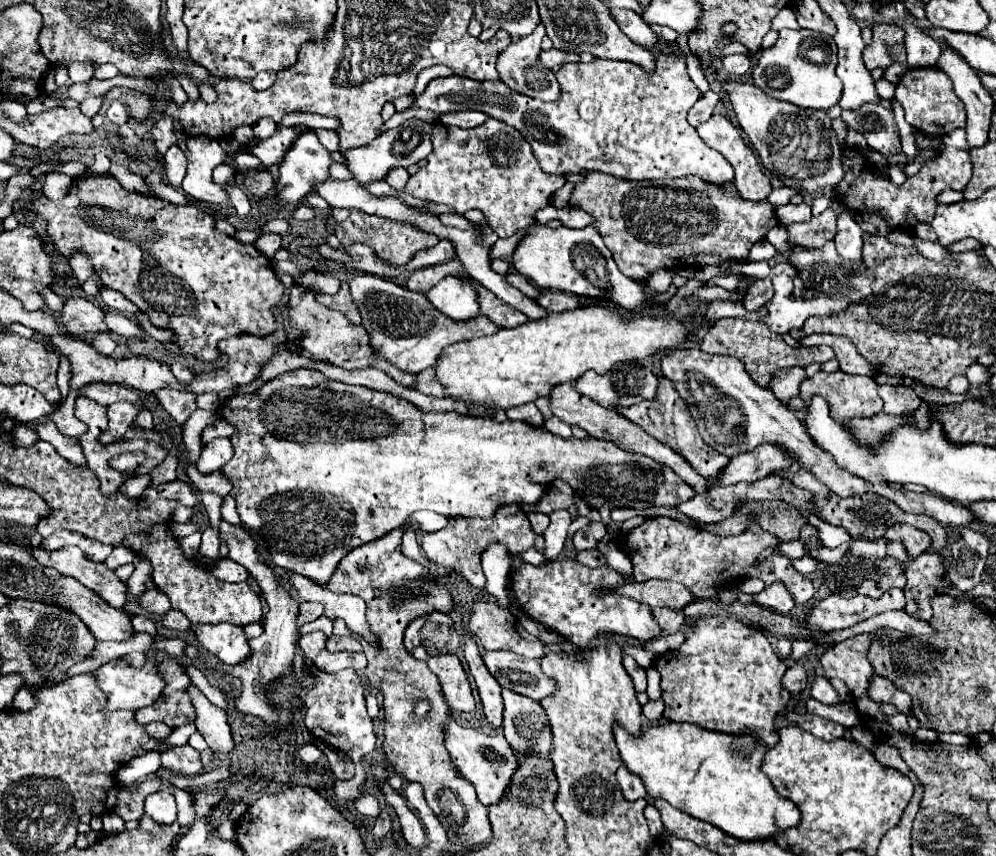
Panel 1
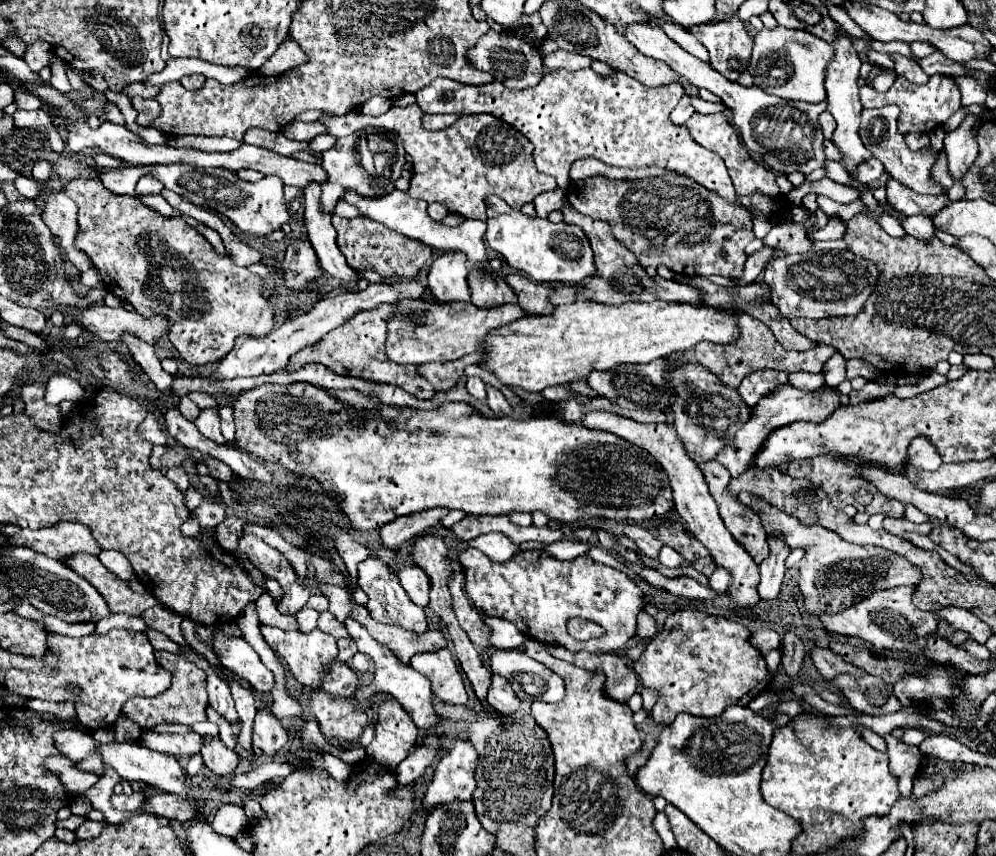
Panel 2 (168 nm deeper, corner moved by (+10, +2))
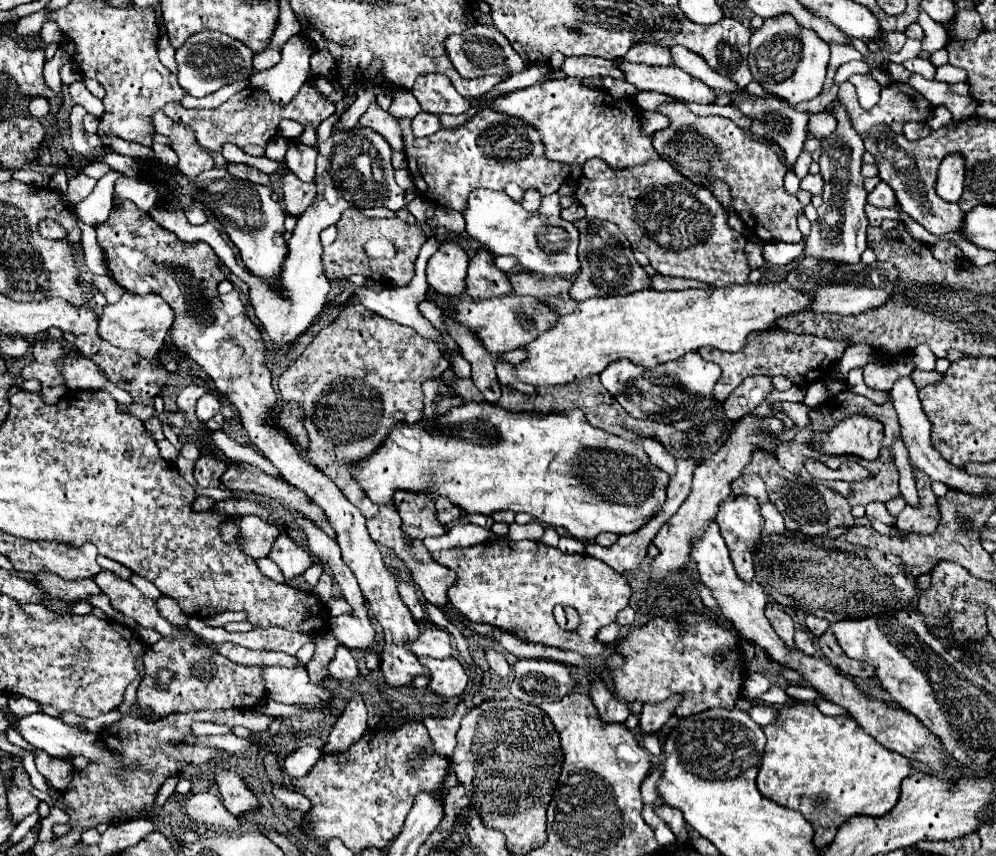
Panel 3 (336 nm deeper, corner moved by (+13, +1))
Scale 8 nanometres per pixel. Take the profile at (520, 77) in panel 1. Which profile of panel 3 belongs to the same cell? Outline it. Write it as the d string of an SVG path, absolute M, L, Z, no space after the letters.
M474 24L472 28L466 28L466 32L462 32L462 34L448 36L444 48L446 48L446 54L452 62L452 66L458 70L458 74L462 78L468 78L468 80L480 78L484 74L500 74L502 78L506 78L510 72L522 72L526 68L526 64L514 52L514 48L506 40L506 36L502 36L502 32L498 32L498 28L494 28L494 26Z

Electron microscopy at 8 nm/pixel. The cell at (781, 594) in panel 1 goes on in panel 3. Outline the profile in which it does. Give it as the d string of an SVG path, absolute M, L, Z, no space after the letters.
M770 502L760 504L760 514L764 516L764 536L772 536L772 534L782 534L784 532L784 518L774 508L774 504L770 504Z

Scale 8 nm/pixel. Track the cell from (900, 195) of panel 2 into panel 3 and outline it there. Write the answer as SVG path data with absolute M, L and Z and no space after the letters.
M880 182L872 192L868 192L868 202L872 206L884 206L884 208L892 208L896 204L896 196L892 192L892 188L884 182Z

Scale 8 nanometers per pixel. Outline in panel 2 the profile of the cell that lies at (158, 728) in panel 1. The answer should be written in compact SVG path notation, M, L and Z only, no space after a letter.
M161 723L161 725L155 725L151 727L153 733L187 733L191 731L189 725L169 725L169 723Z

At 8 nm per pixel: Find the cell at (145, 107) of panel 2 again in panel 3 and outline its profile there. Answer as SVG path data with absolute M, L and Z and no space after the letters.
M158 110L152 120L156 132L166 136L170 140L170 148L178 154L178 172L182 172L190 182L194 182L200 172L214 168L212 156L194 140L194 132L190 132L190 128L184 124L174 124L162 110Z

